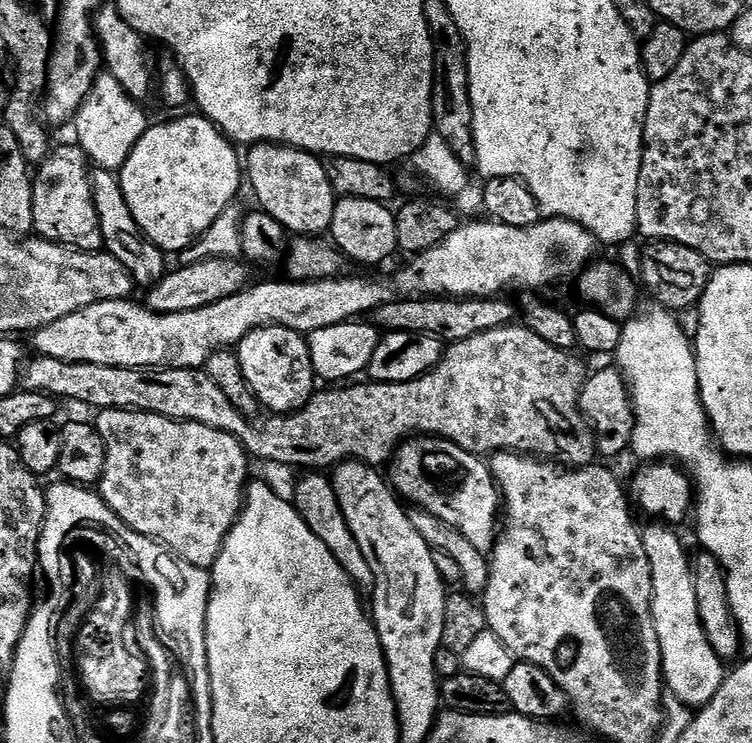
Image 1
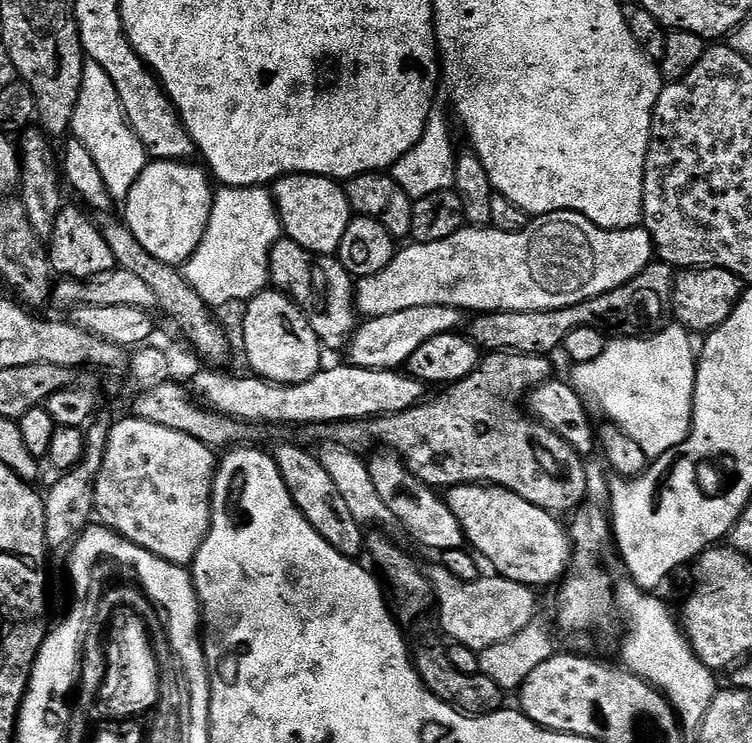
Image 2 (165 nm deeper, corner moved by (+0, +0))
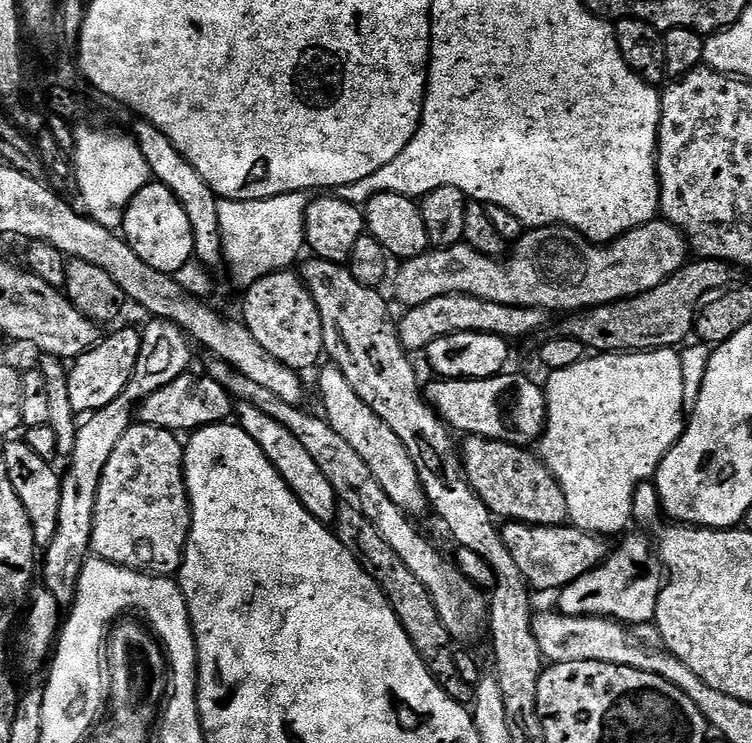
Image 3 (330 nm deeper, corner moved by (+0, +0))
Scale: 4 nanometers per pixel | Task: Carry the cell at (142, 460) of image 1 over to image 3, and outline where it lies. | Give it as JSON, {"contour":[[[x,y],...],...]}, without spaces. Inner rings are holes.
{"contour":[[[133,423],[126,434],[122,434],[118,446],[114,446],[114,454],[110,454],[106,470],[102,470],[102,482],[98,486],[94,506],[91,555],[123,568],[132,568],[135,572],[171,577],[180,571],[191,524],[192,505],[188,503],[188,487],[184,481],[184,444],[181,437],[165,428]]]}

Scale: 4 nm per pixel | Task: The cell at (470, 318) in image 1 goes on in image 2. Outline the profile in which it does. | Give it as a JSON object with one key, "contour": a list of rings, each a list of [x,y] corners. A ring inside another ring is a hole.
{"contour":[[[653,262],[642,270],[642,274],[618,286],[618,290],[598,294],[598,298],[545,312],[481,312],[471,317],[472,325],[466,332],[472,343],[485,353],[517,352],[547,357],[551,357],[552,351],[563,345],[566,334],[570,334],[570,330],[578,330],[578,326],[590,326],[616,338],[647,336],[669,319],[675,281],[676,272],[672,265]]]}

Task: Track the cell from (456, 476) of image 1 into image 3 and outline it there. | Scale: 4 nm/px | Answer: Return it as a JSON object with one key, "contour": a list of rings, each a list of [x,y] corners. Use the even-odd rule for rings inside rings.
{"contour":[[[508,522],[503,525],[506,550],[514,554],[518,570],[527,578],[533,589],[548,592],[565,588],[570,582],[582,578],[587,572],[599,568],[606,559],[605,541],[599,535],[583,532],[575,526],[539,528],[533,524]]]}

